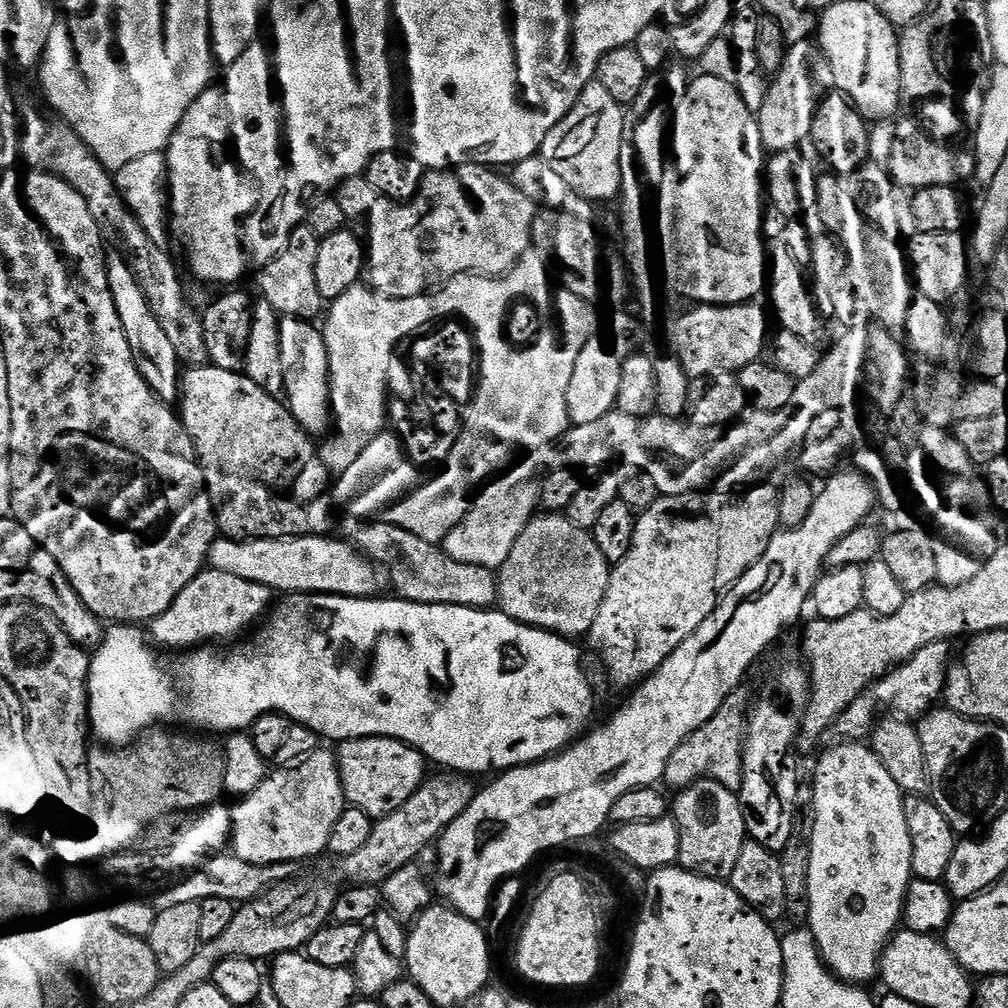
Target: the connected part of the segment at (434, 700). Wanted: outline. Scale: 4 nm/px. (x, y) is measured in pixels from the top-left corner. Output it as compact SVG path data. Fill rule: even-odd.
M288 594L284 600L267 613L266 619L259 625L260 633L249 644L241 648L232 648L223 655L216 654L212 648L200 648L183 655L180 662L180 692L172 685L172 680L160 669L156 661L157 653L153 645L140 633L139 627L130 624L116 624L103 633L99 644L95 645L88 666L88 718L91 731L97 741L108 746L123 746L139 737L145 730L151 729L159 720L172 720L180 708L180 716L189 720L196 728L205 728L208 732L223 734L240 734L251 729L252 723L267 712L281 712L289 720L304 724L314 730L325 741L361 740L364 736L385 736L401 740L411 748L417 748L425 761L441 764L456 774L473 774L488 772L499 774L509 768L520 768L524 764L534 764L537 760L547 760L557 752L564 751L570 744L575 744L582 733L589 727L588 719L592 716L592 684L584 673L584 664L580 661L580 652L573 641L561 638L555 632L544 632L540 628L531 628L529 624L519 624L505 612L499 610L481 610L463 608L453 604L416 604L412 600L391 598L380 600L369 598L355 600L349 596L297 596Z

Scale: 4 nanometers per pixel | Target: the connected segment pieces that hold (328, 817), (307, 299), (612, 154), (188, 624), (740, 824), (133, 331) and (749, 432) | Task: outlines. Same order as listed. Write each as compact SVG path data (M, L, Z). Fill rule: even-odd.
M316 751L310 759L294 768L273 771L264 779L262 786L258 786L258 790L243 797L237 803L240 805L231 809L230 848L235 856L251 864L290 864L308 860L327 849L330 830L334 830L334 822L338 822L344 812L346 801L335 755L324 751Z
M308 223L300 224L290 234L290 242L275 256L269 264L259 269L260 293L259 295L281 318L289 316L299 320L315 321L316 315L323 313L326 301L322 294L318 294L318 281L314 278L314 266L318 262L318 246L322 237L310 230Z
M592 79L584 87L578 102L546 134L546 142L540 147L539 155L566 182L571 192L584 197L585 200L599 202L599 200L615 201L622 186L622 130L624 129L625 105L619 104L602 86L602 82Z
M205 567L161 616L150 621L150 640L157 649L186 648L182 650L211 645L211 640L232 640L242 635L252 623L255 625L273 604L272 589L247 578L238 578L235 574Z
M695 780L688 788L679 789L675 796L670 815L680 827L679 867L711 880L731 881L738 854L742 854L744 841L749 839L739 795L720 782Z
M112 255L107 257L108 285L114 298L114 306L118 310L118 318L122 318L122 330L126 330L126 342L130 342L130 354L138 366L138 374L146 378L146 386L150 386L150 390L154 390L160 400L169 406L175 405L182 396L180 359L174 354L170 337L162 331L162 326L158 326L158 318L154 318L150 310L146 294L142 294L142 286L138 286L138 278L134 278L123 256Z
M879 326L854 328L845 331L843 335L841 340L839 337L821 355L820 364L814 370L814 374L797 383L794 398L790 398L790 402L786 402L786 406L782 406L782 410L777 412L752 410L739 422L725 428L698 428L683 419L669 420L668 417L659 414L631 416L619 410L602 414L602 418L597 418L594 422L572 424L560 439L546 446L531 449L525 455L528 456L525 460L517 459L507 471L489 479L475 493L474 499L468 505L466 518L462 518L462 522L458 522L458 526L454 526L454 530L450 530L450 534L446 534L446 538L442 541L444 553L454 558L454 562L498 570L506 562L506 558L510 558L510 550L514 550L518 534L522 534L522 530L526 530L526 526L532 521L532 517L537 515L540 505L540 483L552 472L581 470L580 468L604 470L607 469L604 468L607 464L612 464L611 466L625 464L638 466L638 470L646 470L646 474L654 478L654 486L658 486L662 496L677 496L705 490L740 490L771 477L768 475L779 464L786 463L791 456L793 459L804 445L804 439L810 430L810 422L814 422L818 414L826 414L826 410L848 410L855 402L856 391L860 387L864 387L865 394L872 399L869 401L875 407L885 414L891 414L903 400L906 400L906 393L910 388L909 353L905 345L888 329Z

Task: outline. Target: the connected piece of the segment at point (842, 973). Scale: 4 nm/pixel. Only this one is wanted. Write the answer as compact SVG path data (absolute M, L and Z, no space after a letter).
M840 742L835 745L833 752L819 753L820 761L816 764L816 777L810 781L812 789L812 838L810 841L810 870L808 871L808 886L806 901L808 900L808 920L806 926L814 934L816 945L824 964L833 976L844 981L845 984L868 986L873 979L877 979L880 971L880 956L884 952L888 941L901 927L904 915L904 896L908 893L908 886L914 877L912 874L912 847L910 846L910 830L906 830L906 810L904 809L905 793L900 791L898 782L890 778L886 766L873 754L871 747L860 742Z

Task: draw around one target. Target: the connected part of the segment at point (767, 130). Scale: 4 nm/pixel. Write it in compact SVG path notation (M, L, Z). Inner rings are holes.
M808 38L791 45L784 53L780 71L771 77L766 102L762 102L762 110L758 113L760 137L765 149L774 153L800 148L803 140L805 143L811 137L816 108L832 87L832 71L819 47L813 41L811 44Z

